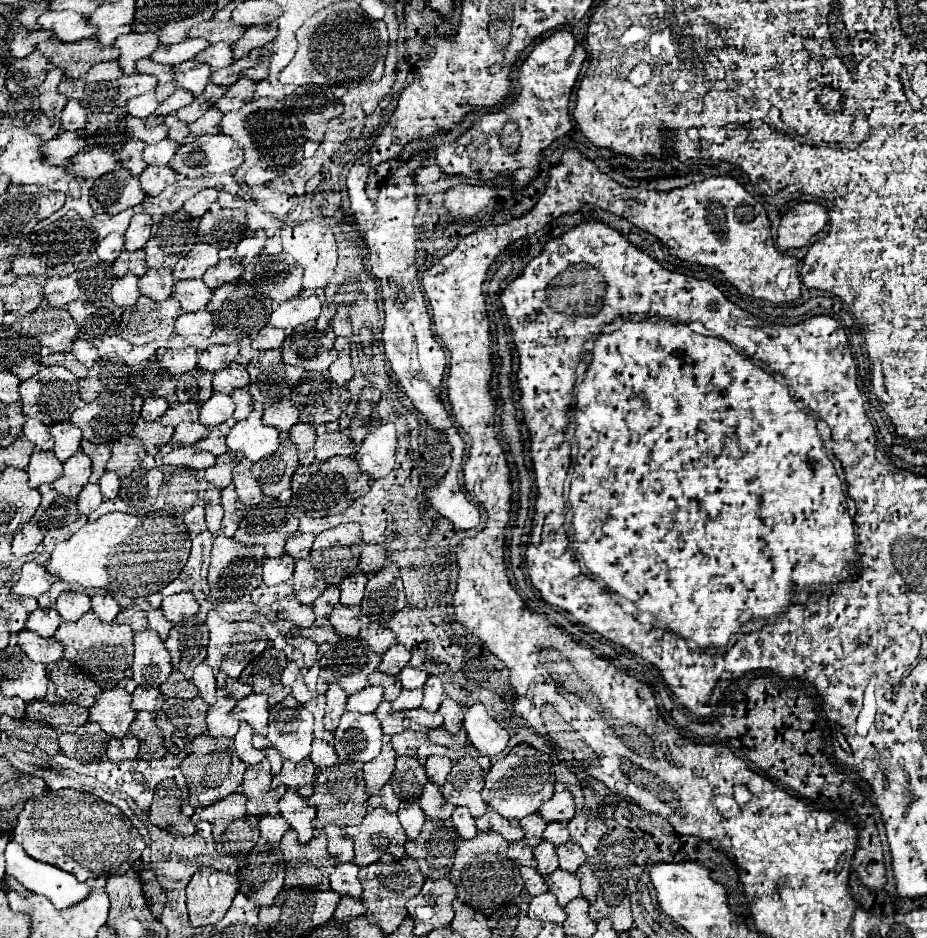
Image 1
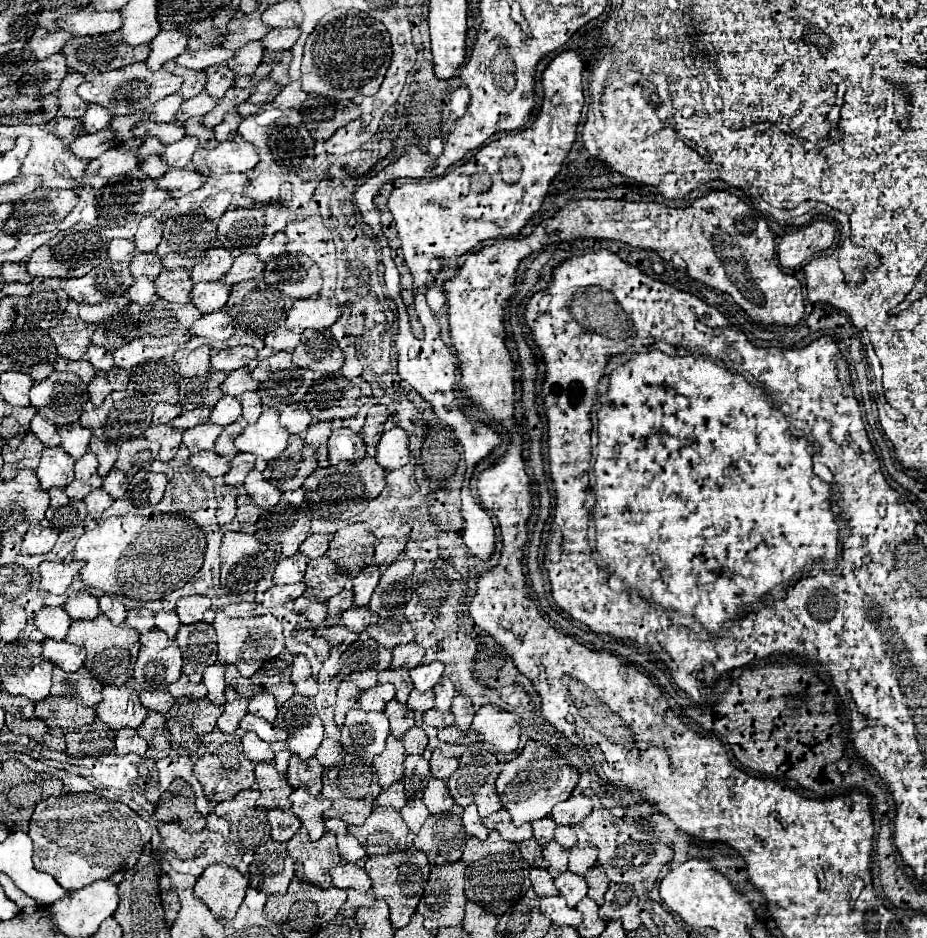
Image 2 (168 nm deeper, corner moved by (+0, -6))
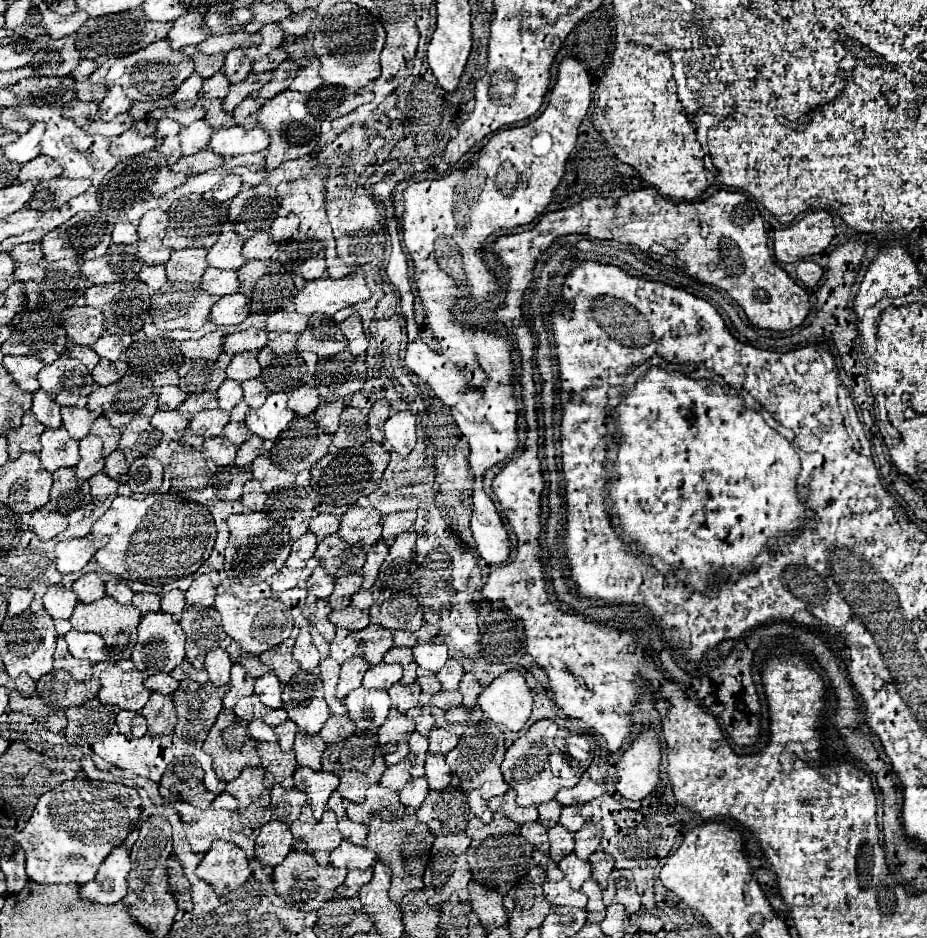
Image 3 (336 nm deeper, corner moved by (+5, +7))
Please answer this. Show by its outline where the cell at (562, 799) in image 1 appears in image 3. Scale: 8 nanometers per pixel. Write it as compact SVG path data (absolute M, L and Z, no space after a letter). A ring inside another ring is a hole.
M584 775L576 787L572 787L572 789L560 789L556 799L562 805L584 805L584 803L588 803L588 801L592 801L592 799L604 795L604 793L606 791L596 781L592 781L590 775Z

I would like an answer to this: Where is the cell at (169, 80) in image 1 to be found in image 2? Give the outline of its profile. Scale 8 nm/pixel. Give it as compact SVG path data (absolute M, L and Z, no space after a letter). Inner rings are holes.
M167 62L163 68L173 72L173 74L181 74L183 84L181 84L181 90L177 94L181 94L185 100L195 96L195 94L199 94L203 90L203 84L205 84L205 74L203 72L187 70L187 68L177 68L177 66L173 66L173 62Z

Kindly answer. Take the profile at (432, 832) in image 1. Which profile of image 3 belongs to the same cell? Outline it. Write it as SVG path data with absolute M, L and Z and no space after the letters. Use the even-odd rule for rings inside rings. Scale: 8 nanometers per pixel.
M454 785L442 791L430 791L416 815L432 829L434 835L448 835L460 831L466 833L468 821L472 821L472 811L466 803L466 793L462 789L454 789Z

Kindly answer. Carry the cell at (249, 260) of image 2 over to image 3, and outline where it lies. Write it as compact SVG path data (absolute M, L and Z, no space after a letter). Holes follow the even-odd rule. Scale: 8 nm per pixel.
M264 231L250 237L242 247L242 255L246 259L270 259L274 251L276 251L276 241L272 239L270 233Z

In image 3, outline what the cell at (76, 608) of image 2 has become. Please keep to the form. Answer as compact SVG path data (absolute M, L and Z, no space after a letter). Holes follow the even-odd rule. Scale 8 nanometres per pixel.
M84 573L80 579L74 581L72 589L76 591L76 595L82 603L94 603L94 601L98 601L100 597L106 595L104 585L106 583L98 573Z

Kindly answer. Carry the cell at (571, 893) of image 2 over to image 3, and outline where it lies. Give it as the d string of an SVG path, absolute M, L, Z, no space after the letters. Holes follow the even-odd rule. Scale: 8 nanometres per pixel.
M574 853L566 855L566 857L558 863L558 867L564 871L564 875L566 875L566 879L570 881L572 889L580 889L582 883L584 883L584 881L590 877L590 873L592 873L590 863L578 859Z

